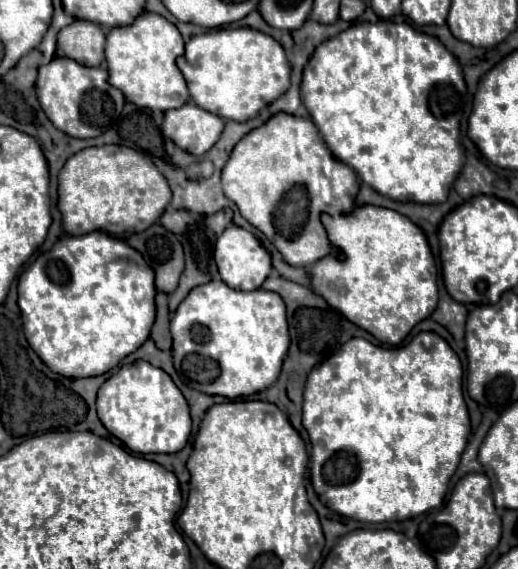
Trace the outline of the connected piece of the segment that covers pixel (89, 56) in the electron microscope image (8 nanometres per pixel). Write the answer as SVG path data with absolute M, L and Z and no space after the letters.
M74 20L58 32L58 48L82 66L104 62L104 30L88 20Z

